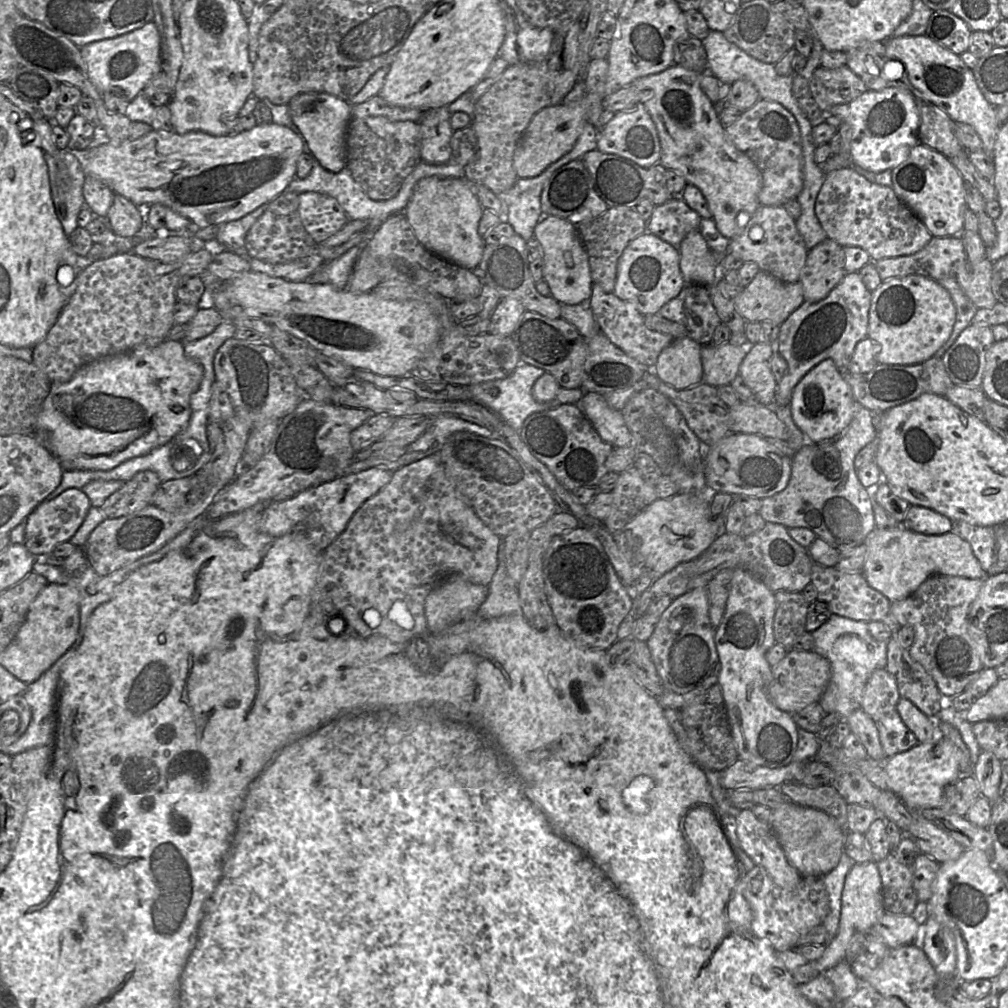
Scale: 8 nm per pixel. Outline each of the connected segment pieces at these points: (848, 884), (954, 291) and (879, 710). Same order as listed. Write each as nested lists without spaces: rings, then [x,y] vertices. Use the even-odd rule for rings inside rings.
[[[876,862],[855,863],[846,876],[842,893],[840,924],[835,937],[827,943],[823,955],[814,961],[816,969],[824,973],[845,960],[846,950],[852,937],[876,926],[886,913],[883,903],[882,882]]]
[[[955,277],[937,280],[951,295],[956,308],[956,320],[952,333],[947,342],[935,353],[933,357],[943,357],[945,352],[953,345],[959,334],[971,324],[978,307],[965,295]]]
[[[886,668],[877,669],[865,685],[860,709],[876,722],[896,709],[900,698],[894,676]]]

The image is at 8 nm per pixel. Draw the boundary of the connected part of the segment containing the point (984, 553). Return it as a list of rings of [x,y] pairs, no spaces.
[[[961,521],[955,522],[954,532],[971,545],[981,568],[987,572],[995,561],[994,527],[978,526]]]

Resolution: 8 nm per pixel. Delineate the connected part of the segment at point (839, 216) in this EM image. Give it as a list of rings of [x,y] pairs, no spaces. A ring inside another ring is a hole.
[[[840,168],[825,174],[815,201],[815,214],[828,239],[842,248],[862,248],[869,254],[870,262],[914,254],[933,237],[892,187],[872,183],[852,168]]]

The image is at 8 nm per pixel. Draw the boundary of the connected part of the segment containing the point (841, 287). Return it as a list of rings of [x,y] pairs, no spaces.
[[[858,272],[846,273],[825,298],[814,303],[804,301],[779,325],[775,349],[785,359],[787,368],[777,383],[776,403],[789,405],[795,385],[810,369],[825,359],[832,359],[841,373],[848,372],[856,344],[868,337],[871,294]]]

